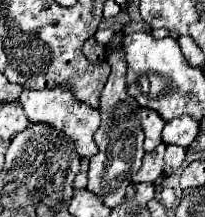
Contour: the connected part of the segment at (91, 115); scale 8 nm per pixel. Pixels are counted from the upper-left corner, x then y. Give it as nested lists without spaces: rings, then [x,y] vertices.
[[[55,85],[55,87],[45,87],[45,89],[33,89],[33,91],[25,89],[19,97],[19,103],[23,107],[25,117],[31,123],[45,123],[45,125],[57,129],[59,133],[63,133],[65,137],[69,137],[75,143],[75,149],[82,158],[90,159],[97,154],[93,133],[99,127],[99,111],[77,101],[73,97],[73,91],[67,85]]]

